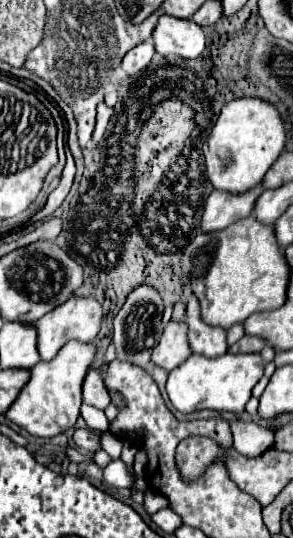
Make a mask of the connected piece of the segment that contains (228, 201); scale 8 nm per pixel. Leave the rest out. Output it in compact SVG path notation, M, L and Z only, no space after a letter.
M258 184L246 194L232 196L226 192L214 190L204 204L204 214L202 214L202 232L214 232L214 230L224 230L236 220L242 220L252 214L256 198L262 194L262 186Z

